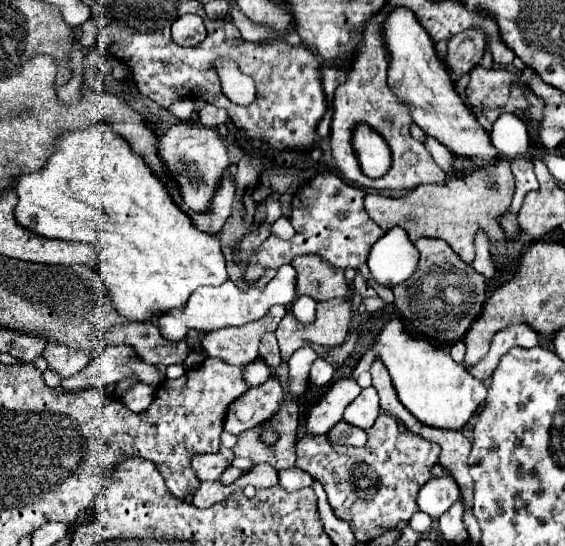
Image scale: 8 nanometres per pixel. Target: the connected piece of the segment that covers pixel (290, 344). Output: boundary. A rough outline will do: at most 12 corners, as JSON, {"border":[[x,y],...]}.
{"border":[[350,298],[318,302],[310,324],[286,312],[278,326],[282,362],[304,346],[340,346]]}

